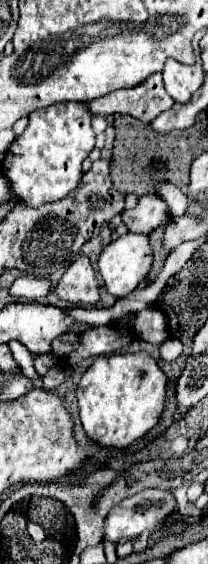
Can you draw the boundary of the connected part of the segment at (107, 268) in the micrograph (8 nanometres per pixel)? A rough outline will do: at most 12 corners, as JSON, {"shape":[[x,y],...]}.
{"shape":[[131,232],[97,258],[115,298],[133,292],[151,270],[149,236]]}

